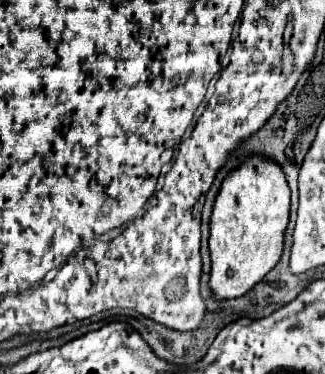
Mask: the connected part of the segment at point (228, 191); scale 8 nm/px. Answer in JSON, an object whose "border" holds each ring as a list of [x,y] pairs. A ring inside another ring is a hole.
{"border":[[[249,156],[225,178],[213,206],[209,236],[209,288],[215,300],[229,300],[247,294],[259,280],[263,280],[267,272],[277,266],[283,254],[289,210],[289,186],[283,170],[279,170],[279,164],[271,164],[271,160],[255,160],[255,156]]]}

